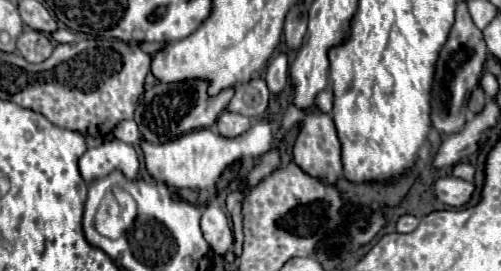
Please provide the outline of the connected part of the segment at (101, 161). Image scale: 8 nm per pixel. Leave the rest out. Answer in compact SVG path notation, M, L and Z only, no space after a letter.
M109 140L97 148L89 148L79 158L79 172L85 182L103 178L113 170L121 170L131 180L137 176L139 158L131 144L125 144L121 140Z

